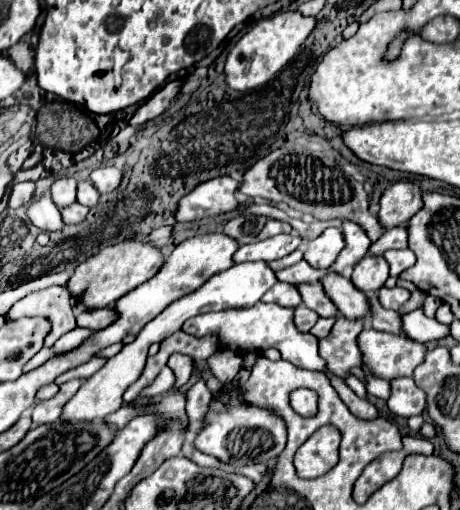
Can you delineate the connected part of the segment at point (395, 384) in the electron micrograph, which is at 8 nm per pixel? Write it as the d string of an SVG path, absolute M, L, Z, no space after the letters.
M394 379L390 381L390 399L388 409L394 415L410 417L410 415L422 415L426 407L426 395L422 389L416 387L414 379Z

